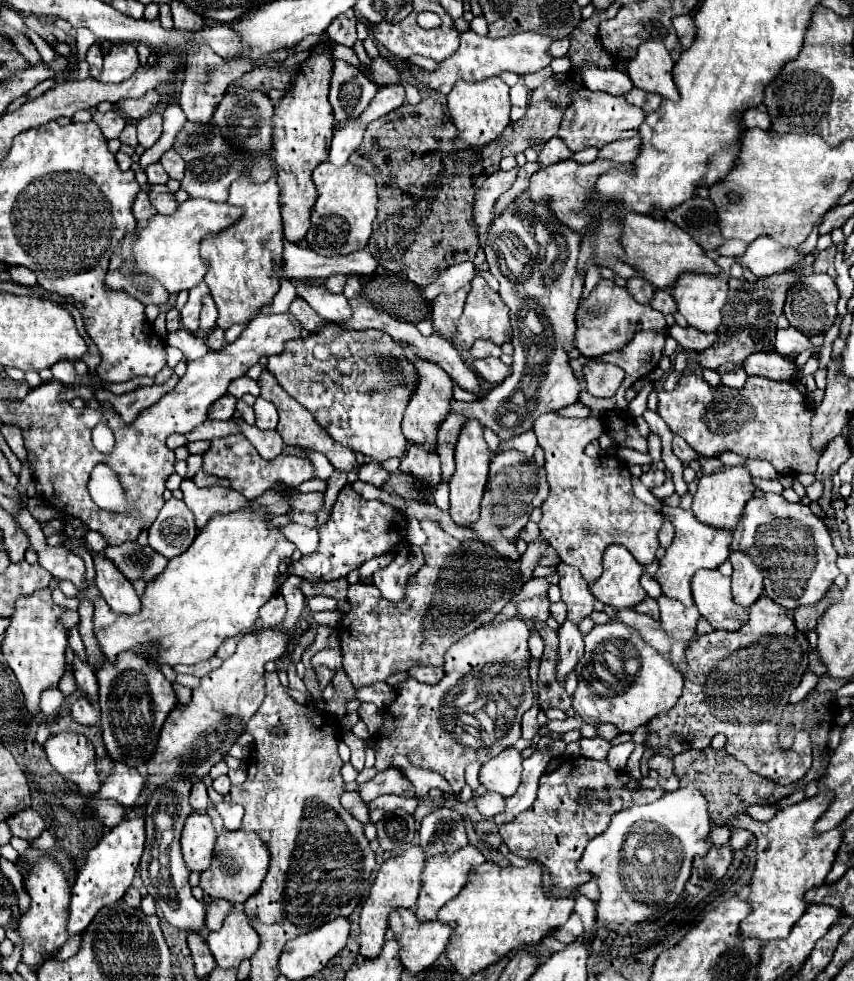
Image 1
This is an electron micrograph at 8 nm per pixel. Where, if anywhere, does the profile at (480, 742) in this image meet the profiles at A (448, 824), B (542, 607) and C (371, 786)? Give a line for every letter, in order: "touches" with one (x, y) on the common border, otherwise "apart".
A: apart
B: touches (523, 619)
C: touches (386, 768)

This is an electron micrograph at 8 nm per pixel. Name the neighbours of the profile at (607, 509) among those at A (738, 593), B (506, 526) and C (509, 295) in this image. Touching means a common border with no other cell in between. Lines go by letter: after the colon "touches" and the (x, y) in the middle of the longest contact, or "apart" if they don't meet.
A: apart
B: touches (548, 485)
C: touches (541, 414)

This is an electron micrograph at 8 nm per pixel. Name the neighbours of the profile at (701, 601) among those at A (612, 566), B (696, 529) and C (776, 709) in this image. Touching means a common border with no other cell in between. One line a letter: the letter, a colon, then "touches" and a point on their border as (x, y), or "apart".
A: apart
B: touches (691, 579)
C: touches (738, 628)

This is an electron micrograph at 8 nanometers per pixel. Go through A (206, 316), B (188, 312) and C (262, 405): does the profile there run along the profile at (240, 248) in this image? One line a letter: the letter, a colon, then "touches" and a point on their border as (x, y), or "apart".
A: touches (216, 308)
B: touches (207, 286)
C: apart

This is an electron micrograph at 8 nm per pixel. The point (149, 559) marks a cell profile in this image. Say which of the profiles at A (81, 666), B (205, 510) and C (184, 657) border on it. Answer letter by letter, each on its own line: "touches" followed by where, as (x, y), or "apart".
A: apart
B: apart
C: touches (159, 573)

